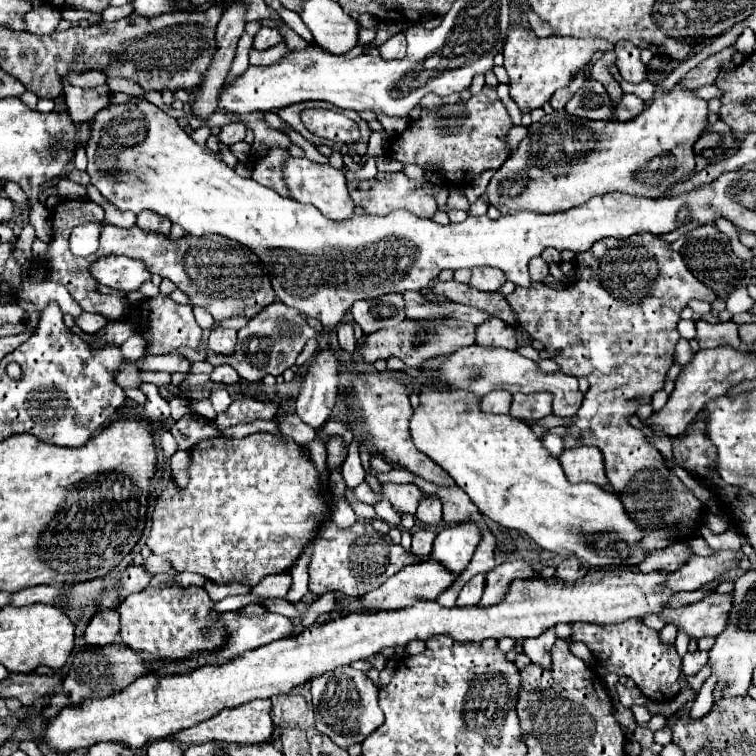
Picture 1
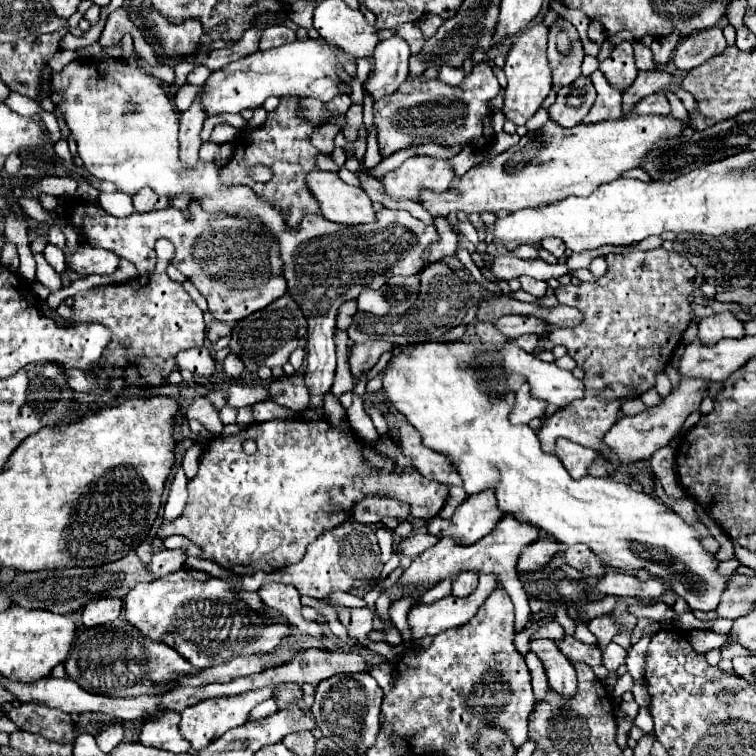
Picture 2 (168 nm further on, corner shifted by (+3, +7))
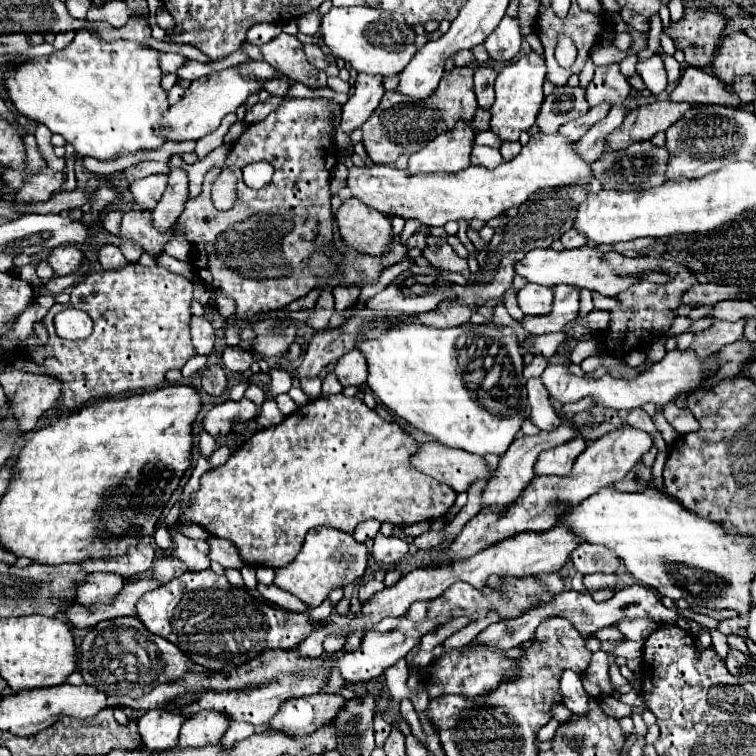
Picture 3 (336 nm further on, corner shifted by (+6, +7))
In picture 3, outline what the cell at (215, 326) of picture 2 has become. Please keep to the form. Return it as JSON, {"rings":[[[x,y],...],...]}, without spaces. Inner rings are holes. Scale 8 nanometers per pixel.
{"rings":[[[193,316],[191,322],[191,338],[195,344],[195,350],[199,354],[211,354],[213,346],[215,346],[215,330],[211,326],[211,322],[207,318],[197,318]]]}

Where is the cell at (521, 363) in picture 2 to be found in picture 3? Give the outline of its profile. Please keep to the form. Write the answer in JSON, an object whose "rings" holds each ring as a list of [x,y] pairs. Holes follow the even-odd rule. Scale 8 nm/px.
{"rings":[[[687,348],[687,350],[673,350],[667,352],[665,358],[657,364],[653,364],[649,370],[641,372],[637,378],[633,380],[617,380],[609,374],[601,376],[601,378],[591,378],[591,376],[581,376],[577,378],[575,374],[569,372],[567,366],[563,364],[547,364],[547,368],[541,374],[541,382],[547,388],[549,396],[561,404],[567,402],[579,402],[583,398],[593,398],[597,406],[605,406],[605,408],[615,408],[615,410],[629,410],[629,408],[641,408],[643,404],[651,402],[655,406],[663,406],[667,402],[671,402],[677,394],[685,392],[685,390],[695,390],[701,382],[705,382],[707,378],[715,376],[719,370],[719,362],[717,362],[717,352],[709,354],[707,358],[699,358],[695,350]]]}

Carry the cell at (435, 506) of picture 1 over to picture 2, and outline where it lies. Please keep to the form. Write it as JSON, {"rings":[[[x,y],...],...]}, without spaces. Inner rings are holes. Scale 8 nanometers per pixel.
{"rings":[[[302,410],[296,418],[274,418],[268,422],[250,424],[246,430],[224,438],[212,440],[202,456],[198,474],[188,482],[188,502],[180,518],[172,524],[162,522],[158,538],[180,534],[202,548],[202,558],[218,562],[222,568],[234,574],[274,572],[284,566],[300,562],[306,546],[326,530],[340,526],[352,516],[352,506],[366,496],[388,496],[410,504],[410,516],[430,520],[438,516],[448,500],[448,486],[430,482],[416,468],[398,466],[390,458],[376,452],[356,436],[352,428],[332,426],[324,410]],[[252,438],[256,452],[246,454],[242,442]]]}

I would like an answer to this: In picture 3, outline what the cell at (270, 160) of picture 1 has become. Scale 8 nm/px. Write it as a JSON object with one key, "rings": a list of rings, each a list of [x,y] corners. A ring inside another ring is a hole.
{"rings":[[[285,98],[283,104],[271,112],[265,120],[247,126],[247,130],[239,136],[239,140],[233,144],[225,166],[233,168],[233,174],[237,176],[237,200],[231,210],[217,210],[213,206],[211,198],[211,186],[215,178],[221,174],[221,168],[211,168],[205,174],[203,190],[195,198],[187,198],[185,208],[177,222],[165,230],[159,232],[153,224],[151,210],[127,210],[123,214],[121,226],[119,226],[119,238],[129,240],[137,246],[141,246],[149,256],[155,256],[163,250],[163,246],[181,230],[189,244],[197,248],[197,256],[193,258],[193,266],[197,268],[201,280],[219,290],[221,294],[235,300],[235,314],[237,320],[257,320],[263,312],[279,310],[289,306],[293,300],[303,298],[309,290],[315,288],[315,278],[307,270],[305,260],[313,250],[323,250],[331,238],[333,238],[333,212],[331,212],[331,192],[329,192],[329,180],[331,170],[337,164],[337,150],[333,144],[333,130],[335,124],[331,122],[331,108],[333,102],[327,98],[311,100],[311,98]],[[267,160],[273,164],[275,174],[273,180],[261,188],[253,190],[245,186],[241,180],[241,170],[249,162]]]}

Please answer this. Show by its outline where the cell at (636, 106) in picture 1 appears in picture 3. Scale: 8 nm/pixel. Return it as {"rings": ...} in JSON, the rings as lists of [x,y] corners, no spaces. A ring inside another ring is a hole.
{"rings":[[[689,66],[689,72],[681,76],[679,84],[669,94],[671,102],[691,102],[691,104],[721,104],[733,108],[751,110],[751,104],[743,104],[735,92],[731,92],[713,74]]]}

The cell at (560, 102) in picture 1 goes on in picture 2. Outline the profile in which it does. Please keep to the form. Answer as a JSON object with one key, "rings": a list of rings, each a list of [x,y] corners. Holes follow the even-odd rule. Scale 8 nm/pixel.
{"rings":[[[558,14],[558,20],[550,26],[550,36],[548,36],[548,64],[552,68],[552,86],[560,88],[572,84],[580,76],[582,58],[584,58],[584,50],[580,44],[580,36],[576,34],[576,28]],[[560,28],[564,28],[572,38],[570,56],[560,56],[560,52],[556,50],[556,34]]]}

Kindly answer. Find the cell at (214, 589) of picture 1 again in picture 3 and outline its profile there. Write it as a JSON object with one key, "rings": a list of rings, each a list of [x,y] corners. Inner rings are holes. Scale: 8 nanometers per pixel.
{"rings":[[[313,528],[309,530],[305,544],[297,558],[285,566],[275,570],[275,586],[291,592],[305,604],[319,606],[331,590],[335,588],[345,588],[353,580],[361,578],[367,570],[367,560],[369,560],[369,550],[365,542],[357,542],[351,534],[335,528]]]}

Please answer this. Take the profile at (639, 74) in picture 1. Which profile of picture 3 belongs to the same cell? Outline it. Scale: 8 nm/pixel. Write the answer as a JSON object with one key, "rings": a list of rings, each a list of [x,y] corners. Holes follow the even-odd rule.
{"rings":[[[617,62],[609,66],[597,66],[595,76],[587,86],[587,102],[591,106],[597,106],[601,102],[609,102],[611,106],[615,106],[617,102],[623,102],[629,92],[629,80],[621,74]]]}

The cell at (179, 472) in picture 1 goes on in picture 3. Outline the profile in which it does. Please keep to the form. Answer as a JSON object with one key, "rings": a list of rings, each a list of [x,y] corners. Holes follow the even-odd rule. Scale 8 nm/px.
{"rings":[[[169,528],[169,532],[171,532],[173,544],[175,544],[175,548],[171,550],[173,558],[185,562],[187,570],[191,570],[191,572],[209,568],[209,558],[207,558],[209,544],[205,540],[191,540],[191,538],[183,536],[177,528]]]}

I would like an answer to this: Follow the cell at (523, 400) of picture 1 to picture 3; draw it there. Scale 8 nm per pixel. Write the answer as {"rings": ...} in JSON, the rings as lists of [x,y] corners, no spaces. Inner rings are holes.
{"rings":[[[539,378],[527,380],[527,392],[529,392],[529,420],[541,428],[541,430],[551,430],[561,418],[555,414],[551,406],[551,398],[547,390],[541,386]]]}

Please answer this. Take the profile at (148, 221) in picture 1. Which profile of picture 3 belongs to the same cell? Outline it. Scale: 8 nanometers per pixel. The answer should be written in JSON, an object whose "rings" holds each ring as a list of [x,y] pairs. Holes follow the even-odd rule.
{"rings":[[[151,174],[147,178],[141,178],[137,182],[131,184],[131,194],[133,194],[133,200],[135,204],[141,208],[141,210],[153,210],[153,206],[159,202],[163,190],[165,190],[165,174]]]}

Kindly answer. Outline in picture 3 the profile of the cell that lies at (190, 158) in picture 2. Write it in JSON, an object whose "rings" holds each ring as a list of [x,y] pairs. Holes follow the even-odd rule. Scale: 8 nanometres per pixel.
{"rings":[[[171,168],[171,172],[167,174],[167,188],[153,210],[153,222],[155,226],[159,226],[159,230],[167,230],[177,220],[177,214],[181,214],[181,206],[187,198],[187,186],[189,180],[185,168]]]}

